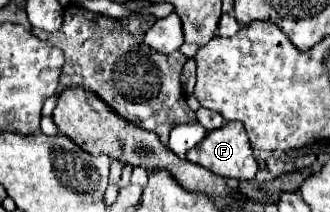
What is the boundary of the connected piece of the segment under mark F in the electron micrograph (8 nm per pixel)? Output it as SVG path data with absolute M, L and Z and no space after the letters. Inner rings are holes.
M228 122L218 130L212 130L204 136L202 142L198 142L194 148L188 150L186 158L194 164L200 164L202 168L208 168L212 174L222 178L234 178L234 180L252 180L258 172L258 164L252 156L250 140L240 122Z

